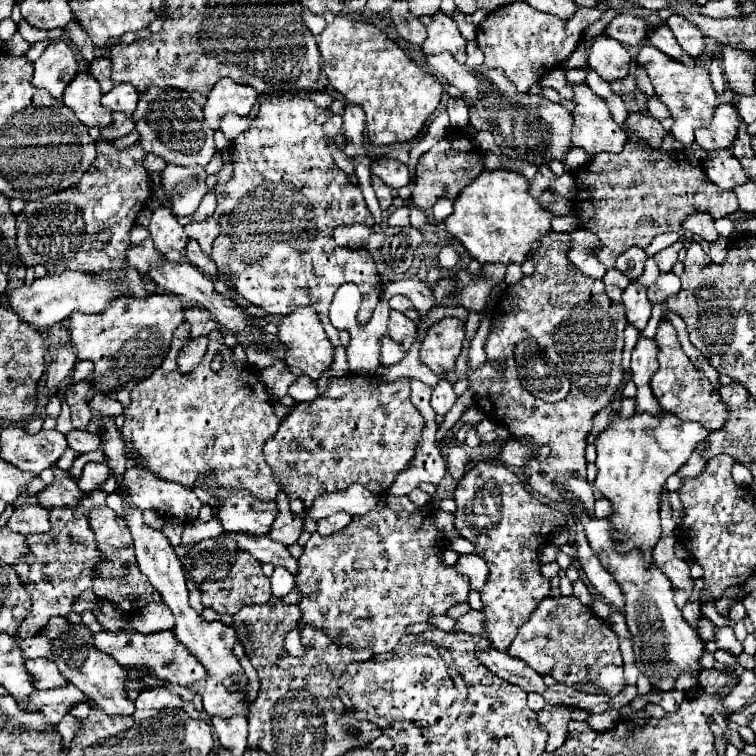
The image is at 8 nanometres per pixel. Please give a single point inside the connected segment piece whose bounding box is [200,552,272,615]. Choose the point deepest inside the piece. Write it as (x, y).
(247, 584)

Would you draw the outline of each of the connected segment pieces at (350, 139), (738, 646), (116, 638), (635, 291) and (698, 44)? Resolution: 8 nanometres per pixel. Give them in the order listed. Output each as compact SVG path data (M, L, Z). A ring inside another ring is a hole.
M346 103L342 119L344 119L342 129L344 129L344 137L346 137L342 151L350 157L364 155L366 116L362 107L354 105L354 103Z
M724 625L724 627L714 627L714 635L716 635L718 649L730 651L730 653L734 653L734 655L740 655L740 653L744 651L742 641L738 641L738 639L736 639L734 629L732 629L730 625Z
M100 631L100 633L92 635L92 643L102 653L112 655L122 667L136 667L138 671L144 671L150 677L154 675L154 679L180 683L186 689L190 689L196 681L206 679L206 675L208 675L206 669L202 667L202 663L198 659L194 659L194 655L190 655L190 651L186 647L182 647L182 643L174 637L172 631L158 631L158 633L150 633L150 635L128 633L128 631L118 631L118 633Z
M632 281L626 289L624 289L624 307L626 307L626 319L636 327L636 329L644 329L648 319L650 319L650 311L652 311L652 303L646 297L646 287L640 285L638 281Z
M668 19L666 21L670 29L676 29L676 37L678 37L678 43L680 47L692 55L692 57L698 57L702 51L704 51L704 39L702 39L702 33L700 29L696 29L690 21L686 19Z

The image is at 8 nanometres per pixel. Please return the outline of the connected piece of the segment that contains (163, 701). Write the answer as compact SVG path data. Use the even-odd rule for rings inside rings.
M148 687L140 691L134 705L136 709L178 709L182 707L182 699L166 687Z

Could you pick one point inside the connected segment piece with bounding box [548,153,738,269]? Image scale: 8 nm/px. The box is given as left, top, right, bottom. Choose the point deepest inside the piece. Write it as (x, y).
(609, 191)

